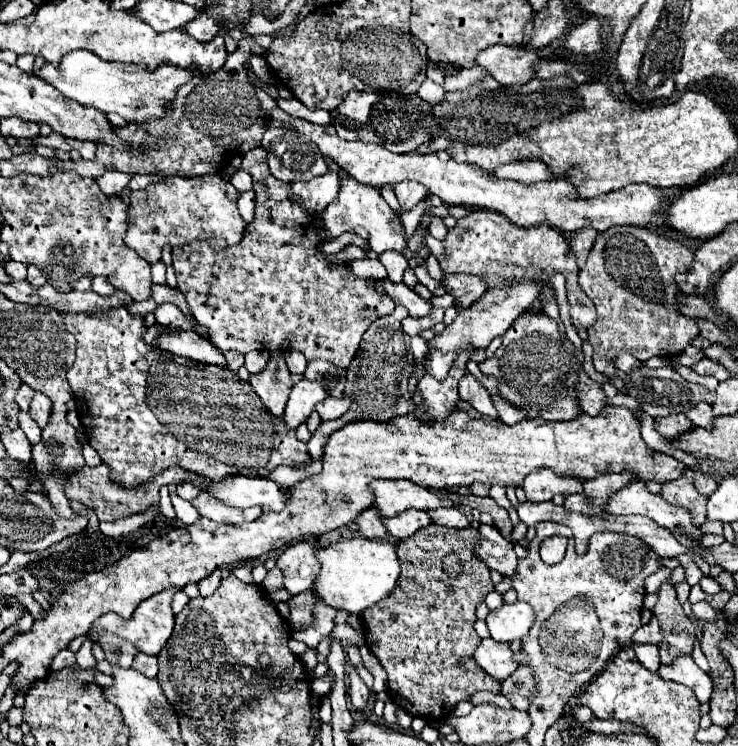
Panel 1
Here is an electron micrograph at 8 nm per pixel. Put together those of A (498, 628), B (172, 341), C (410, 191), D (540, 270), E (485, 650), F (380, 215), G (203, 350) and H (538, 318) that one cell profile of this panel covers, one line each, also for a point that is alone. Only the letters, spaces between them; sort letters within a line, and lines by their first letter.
A
B G
C
D
E
F
H

